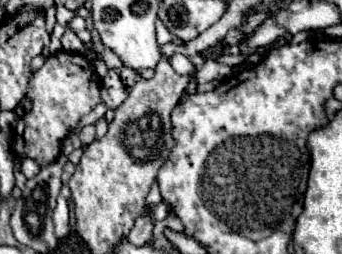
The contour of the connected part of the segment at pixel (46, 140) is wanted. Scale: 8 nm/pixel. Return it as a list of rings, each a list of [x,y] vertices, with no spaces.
[[[58,51],[30,75],[26,97],[32,101],[32,109],[22,117],[22,143],[16,143],[16,149],[22,159],[30,157],[40,167],[46,167],[58,159],[62,139],[100,103],[100,87],[94,77],[94,69],[84,55]]]

